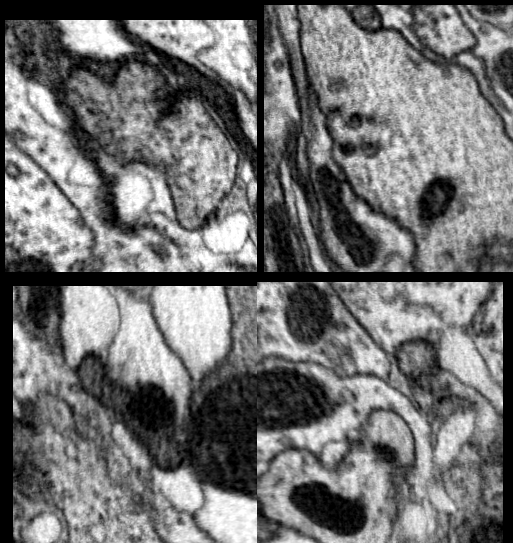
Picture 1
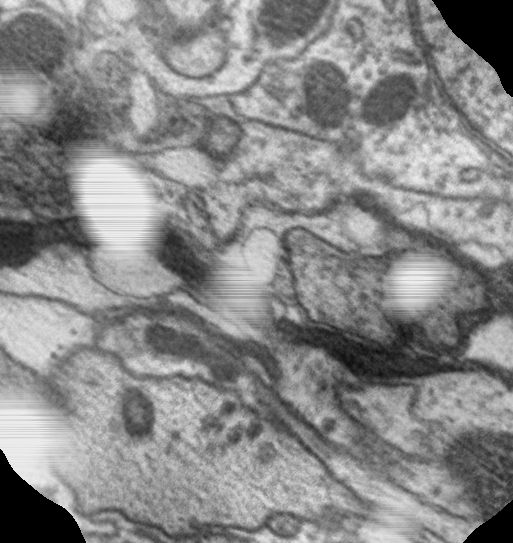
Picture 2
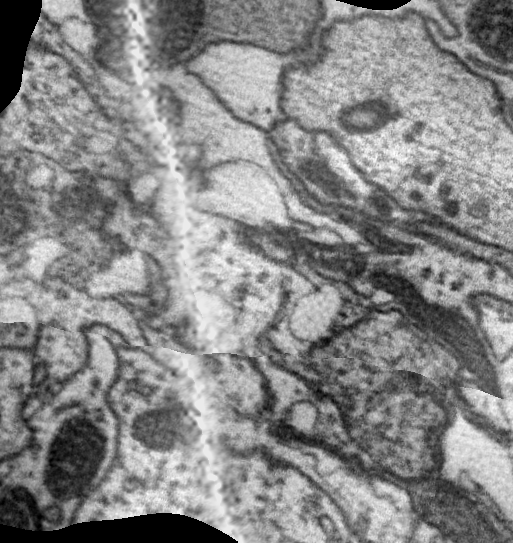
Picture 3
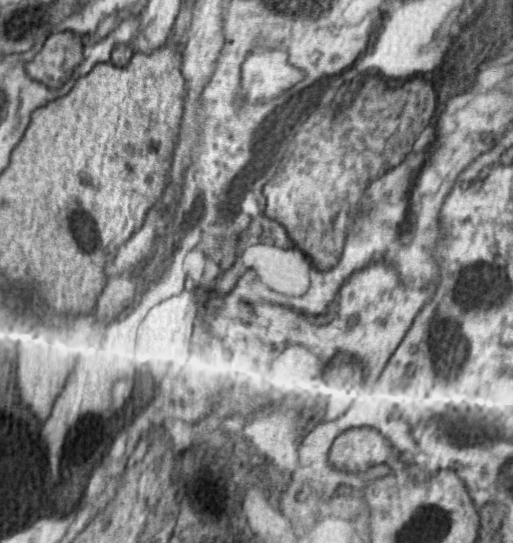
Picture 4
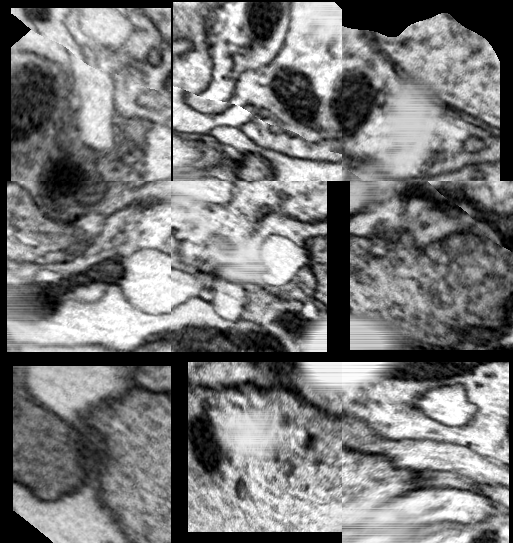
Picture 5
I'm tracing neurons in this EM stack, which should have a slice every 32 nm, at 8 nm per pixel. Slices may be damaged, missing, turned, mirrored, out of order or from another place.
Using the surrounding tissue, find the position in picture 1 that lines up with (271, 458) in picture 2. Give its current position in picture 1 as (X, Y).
(335, 77)

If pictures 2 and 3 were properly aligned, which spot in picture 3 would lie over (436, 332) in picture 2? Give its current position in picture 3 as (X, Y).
(426, 405)

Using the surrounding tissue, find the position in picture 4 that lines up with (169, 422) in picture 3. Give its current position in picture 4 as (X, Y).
(442, 343)

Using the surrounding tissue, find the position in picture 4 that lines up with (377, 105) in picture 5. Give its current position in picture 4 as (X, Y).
(494, 260)

